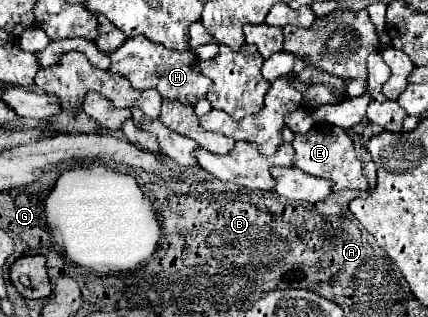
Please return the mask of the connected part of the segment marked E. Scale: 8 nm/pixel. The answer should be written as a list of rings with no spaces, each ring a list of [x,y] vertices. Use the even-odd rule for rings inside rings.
[[[315,124],[315,128],[307,134],[295,134],[291,142],[295,148],[295,164],[309,176],[327,178],[333,182],[335,190],[367,190],[367,178],[361,170],[361,164],[353,150],[353,140],[345,134],[343,128],[335,124]]]

